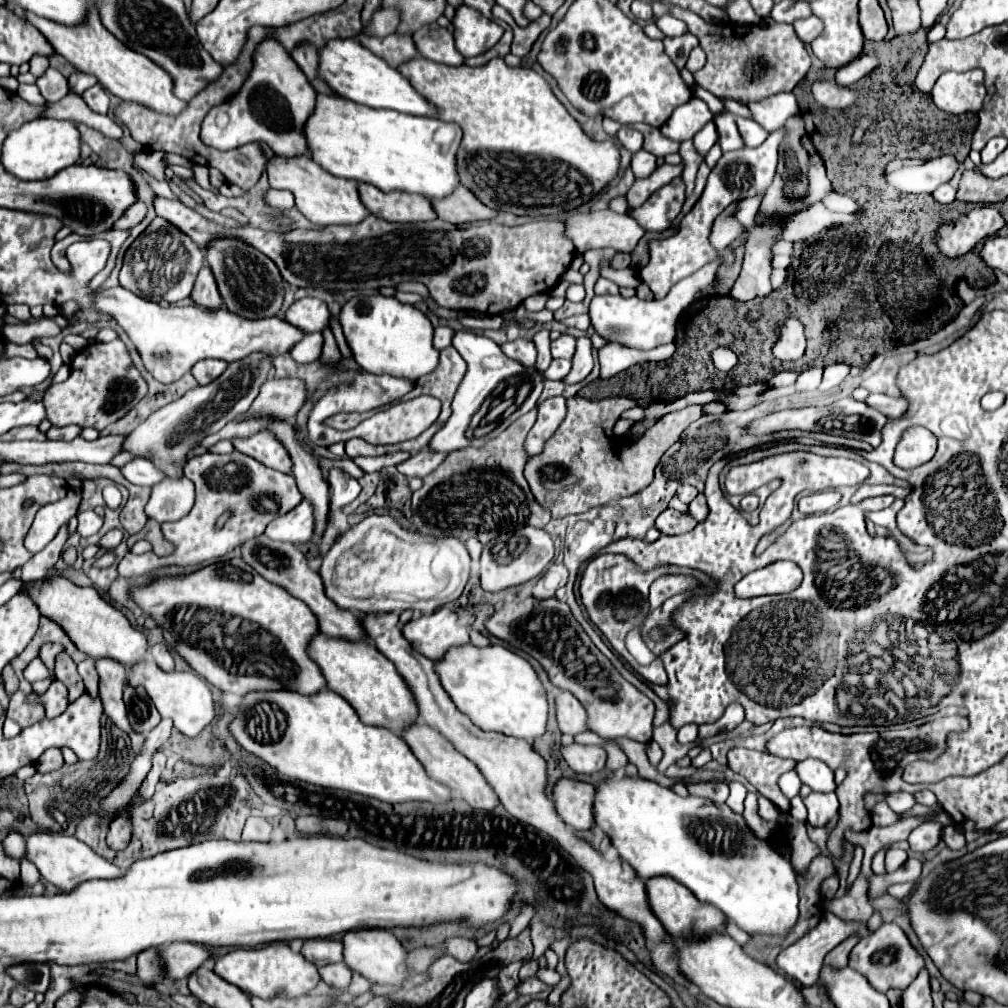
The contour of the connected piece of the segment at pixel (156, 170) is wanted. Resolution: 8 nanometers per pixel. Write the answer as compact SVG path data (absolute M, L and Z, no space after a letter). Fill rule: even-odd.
M146 151L135 154L134 161L141 168L147 171L151 176L157 180L165 180L166 175L164 173L166 166L161 161L164 156L163 151ZM152 152L152 153L150 153Z

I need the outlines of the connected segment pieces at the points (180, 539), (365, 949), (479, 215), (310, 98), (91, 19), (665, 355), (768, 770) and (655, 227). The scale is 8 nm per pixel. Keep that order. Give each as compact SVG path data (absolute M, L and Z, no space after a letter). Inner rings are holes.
M207 452L193 456L185 466L185 476L195 484L195 506L185 518L177 522L163 522L161 532L165 540L169 540L179 552L183 552L183 558L187 558L185 562L193 566L199 566L209 558L225 556L227 552L243 544L243 540L263 534L273 518L287 514L303 500L293 476L271 470L255 458L239 452ZM225 510L231 510L233 516L225 522L223 528L217 528L217 516L221 516Z
M359 928L349 930L343 936L343 960L353 970L371 980L373 984L389 984L399 988L405 978L409 978L407 972L407 950L401 946L401 942L385 928Z
M457 186L445 198L431 200L431 204L433 204L433 210L437 212L437 216L451 224L469 224L469 222L477 222L477 220L489 220L497 214L495 210L487 208L485 204L479 204L479 200L475 200L473 192L463 186Z
M265 38L255 48L253 68L243 86L231 96L231 100L211 108L201 124L201 140L217 150L233 150L247 142L265 142L275 154L297 156L309 154L303 124L315 108L317 92L303 76L291 54L275 40Z
M91 8L87 20L83 24L77 24L77 26L57 24L53 20L39 18L39 16L35 16L33 12L27 12L27 10L25 10L25 18L49 40L49 44L55 48L57 54L67 58L77 70L95 76L103 88L107 88L111 94L119 96L121 100L133 100L133 102L139 102L147 108L163 112L163 114L179 114L183 110L185 102L179 100L171 92L171 88L173 88L171 76L165 70L161 70L155 62L147 60L143 54L137 54L137 52L129 50L127 46L123 46L101 24L95 8Z
M607 342L597 352L599 366L601 366L601 378L611 378L641 362L669 360L673 356L673 352L675 352L675 344L663 344L653 350L637 350L637 348L617 344L617 342Z
M731 748L727 752L727 766L735 772L747 778L751 786L757 788L757 792L765 798L769 798L781 812L789 812L789 800L779 792L777 778L795 768L795 760L783 760L769 752L755 752L747 748Z
M677 176L657 192L653 192L647 202L635 210L631 210L631 218L645 228L645 232L663 232L673 220L679 216L685 200L685 184L683 178Z

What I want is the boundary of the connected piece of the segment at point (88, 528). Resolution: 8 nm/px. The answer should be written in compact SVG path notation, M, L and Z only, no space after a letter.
M87 510L87 512L79 514L79 516L77 516L77 520L79 520L77 532L79 532L81 536L93 536L93 534L97 534L97 532L99 532L99 528L103 526L103 518L101 518L101 516L97 516L97 514L95 514L95 512L91 512L91 510Z

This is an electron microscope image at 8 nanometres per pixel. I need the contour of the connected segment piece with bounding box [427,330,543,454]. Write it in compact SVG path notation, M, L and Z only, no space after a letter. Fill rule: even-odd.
M459 330L453 336L453 346L467 362L467 374L455 392L451 418L431 438L427 446L431 452L443 452L443 454L469 446L481 448L487 438L497 436L519 416L535 408L543 390L543 376L535 368L523 368L521 364L515 364L511 358L503 356L501 348L493 340L485 336ZM479 410L483 410L481 416L477 416Z

